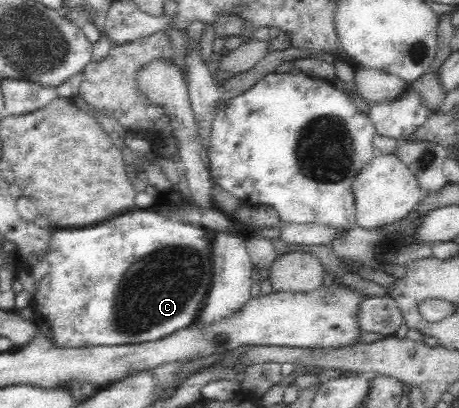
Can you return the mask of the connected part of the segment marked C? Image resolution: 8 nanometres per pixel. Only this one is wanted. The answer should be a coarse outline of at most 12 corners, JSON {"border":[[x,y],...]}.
{"border":[[146,209],[59,228],[28,270],[61,347],[197,322],[204,227]]}

